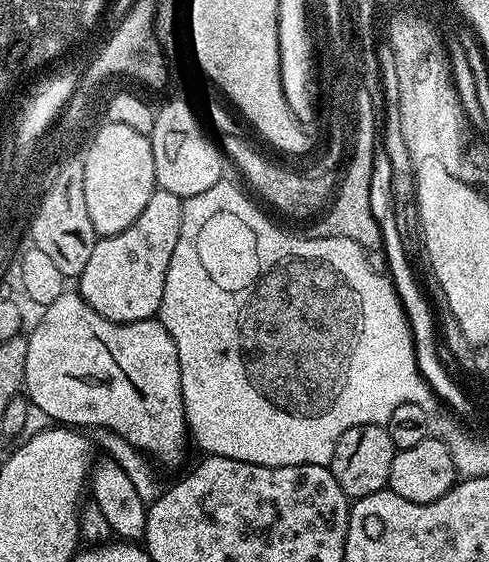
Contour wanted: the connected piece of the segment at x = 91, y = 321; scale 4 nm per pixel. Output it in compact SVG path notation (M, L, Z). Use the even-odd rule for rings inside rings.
M65 292L61 296L57 296L57 300L53 300L53 304L42 307L40 314L43 315L40 316L39 323L32 328L31 334L26 335L27 351L25 352L23 386L29 402L47 413L52 423L62 424L68 428L90 428L92 426L111 428L113 432L121 435L129 444L135 446L136 450L150 456L155 462L157 460L171 466L177 465L183 458L183 449L186 448L187 442L189 446L189 431L185 416L185 404L181 396L181 364L177 360L177 344L173 344L173 336L169 336L169 332L162 322L155 318L146 318L136 322L114 322L101 316L93 308L89 308L89 304L78 292Z

